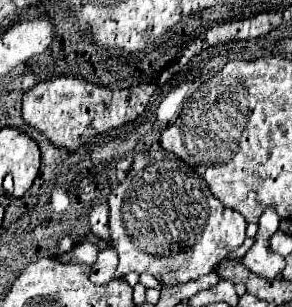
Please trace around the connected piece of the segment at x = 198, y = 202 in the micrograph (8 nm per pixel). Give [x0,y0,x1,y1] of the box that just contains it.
[109,147,245,285]

